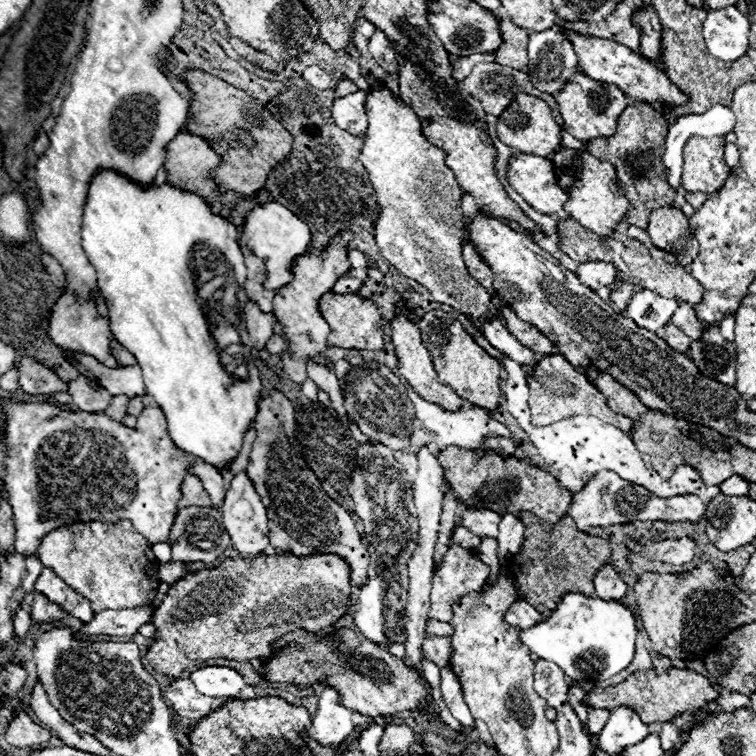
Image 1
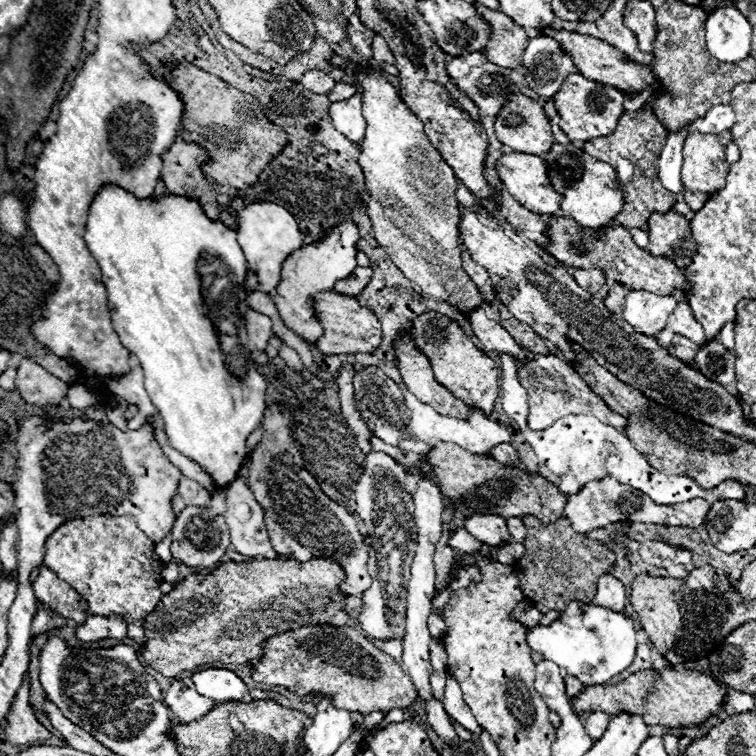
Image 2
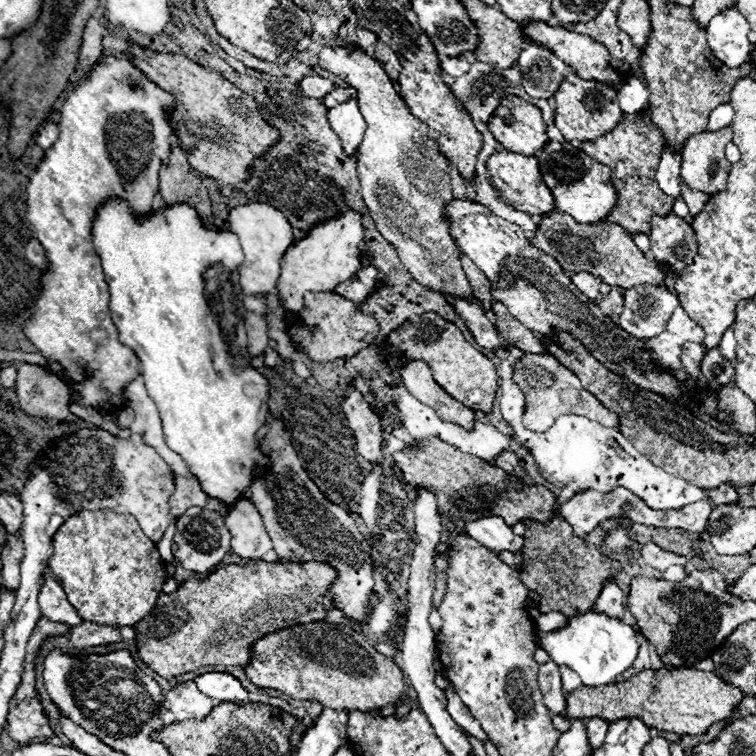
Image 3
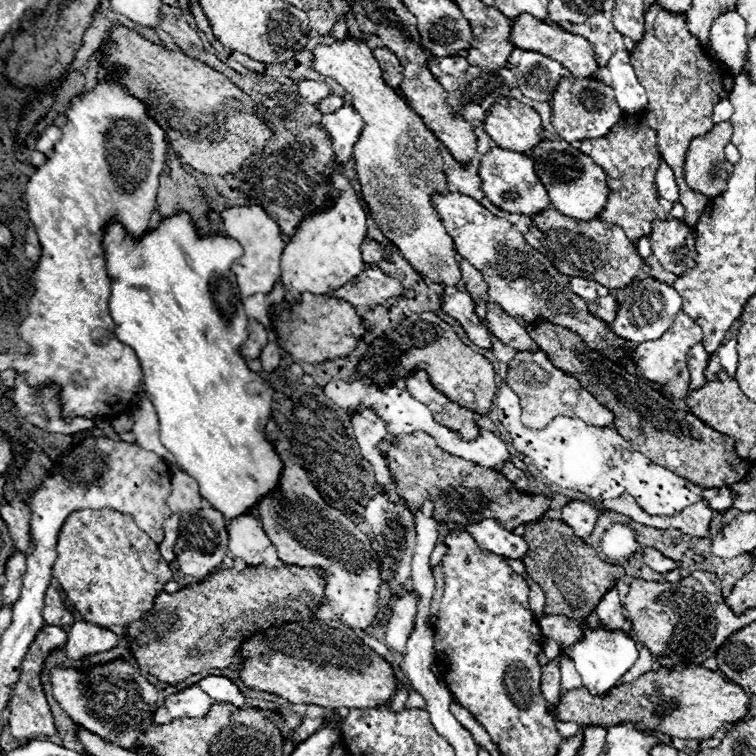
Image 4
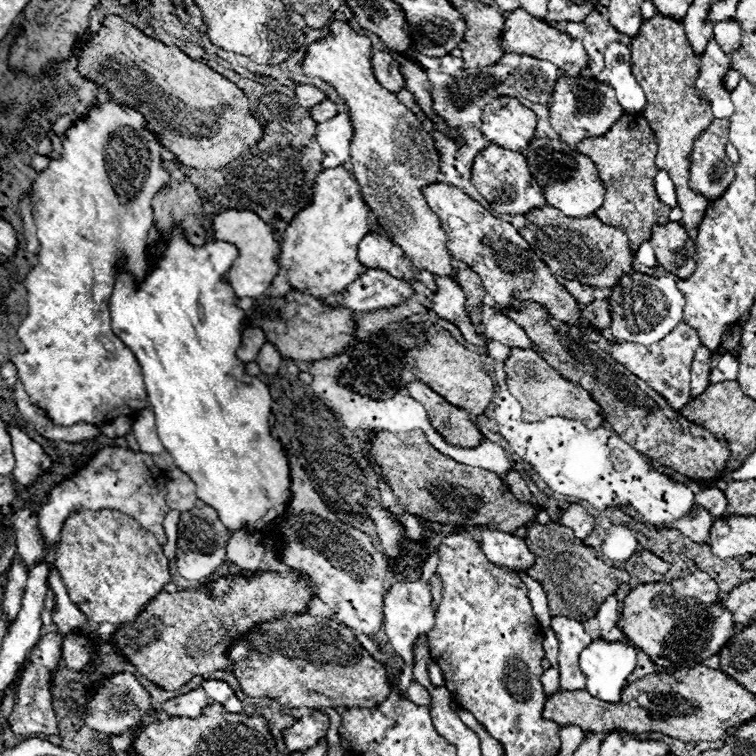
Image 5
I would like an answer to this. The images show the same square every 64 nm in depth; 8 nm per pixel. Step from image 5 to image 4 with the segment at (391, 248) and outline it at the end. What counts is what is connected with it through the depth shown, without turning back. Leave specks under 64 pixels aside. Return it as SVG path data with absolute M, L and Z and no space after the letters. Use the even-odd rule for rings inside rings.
M366 238L362 244L362 260L370 266L376 266L382 260L382 246L378 242Z

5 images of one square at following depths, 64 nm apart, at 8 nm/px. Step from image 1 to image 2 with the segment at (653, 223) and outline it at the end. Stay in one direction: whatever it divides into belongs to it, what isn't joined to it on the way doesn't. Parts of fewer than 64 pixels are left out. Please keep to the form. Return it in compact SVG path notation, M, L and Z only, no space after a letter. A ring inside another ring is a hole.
M668 210L664 214L654 212L648 220L648 234L648 250L652 254L672 258L678 268L686 268L698 250L698 244L692 240L690 222L674 210Z

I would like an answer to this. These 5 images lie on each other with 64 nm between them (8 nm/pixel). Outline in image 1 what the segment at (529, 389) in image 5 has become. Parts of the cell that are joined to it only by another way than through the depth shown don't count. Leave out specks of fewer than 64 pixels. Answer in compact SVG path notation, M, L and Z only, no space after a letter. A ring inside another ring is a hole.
M562 354L544 356L540 360L540 364L530 370L528 384L530 384L532 422L538 426L554 424L562 418L570 418L570 416L578 416L578 414L592 414L592 416L598 416L600 420L606 420L606 422L622 428L622 432L632 430L632 424L634 424L632 418L612 412L606 396L596 386L592 386L590 380L586 378L586 374L578 372Z

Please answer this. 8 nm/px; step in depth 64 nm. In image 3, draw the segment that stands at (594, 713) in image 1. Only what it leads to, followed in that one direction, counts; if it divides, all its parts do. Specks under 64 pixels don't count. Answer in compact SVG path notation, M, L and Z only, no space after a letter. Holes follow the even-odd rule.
M590 718L590 720L584 720L584 724L586 724L588 736L590 736L592 748L598 748L604 742L604 736L606 736L606 730L608 730L608 722L604 718Z

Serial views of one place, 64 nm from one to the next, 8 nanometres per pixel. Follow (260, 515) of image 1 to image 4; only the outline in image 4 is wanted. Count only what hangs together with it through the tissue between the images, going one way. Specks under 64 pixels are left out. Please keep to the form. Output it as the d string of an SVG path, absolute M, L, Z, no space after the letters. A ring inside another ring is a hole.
M254 512L236 516L228 522L228 534L230 534L230 556L242 558L246 564L256 566L262 564L262 552L266 552L272 542L268 540L260 518Z

